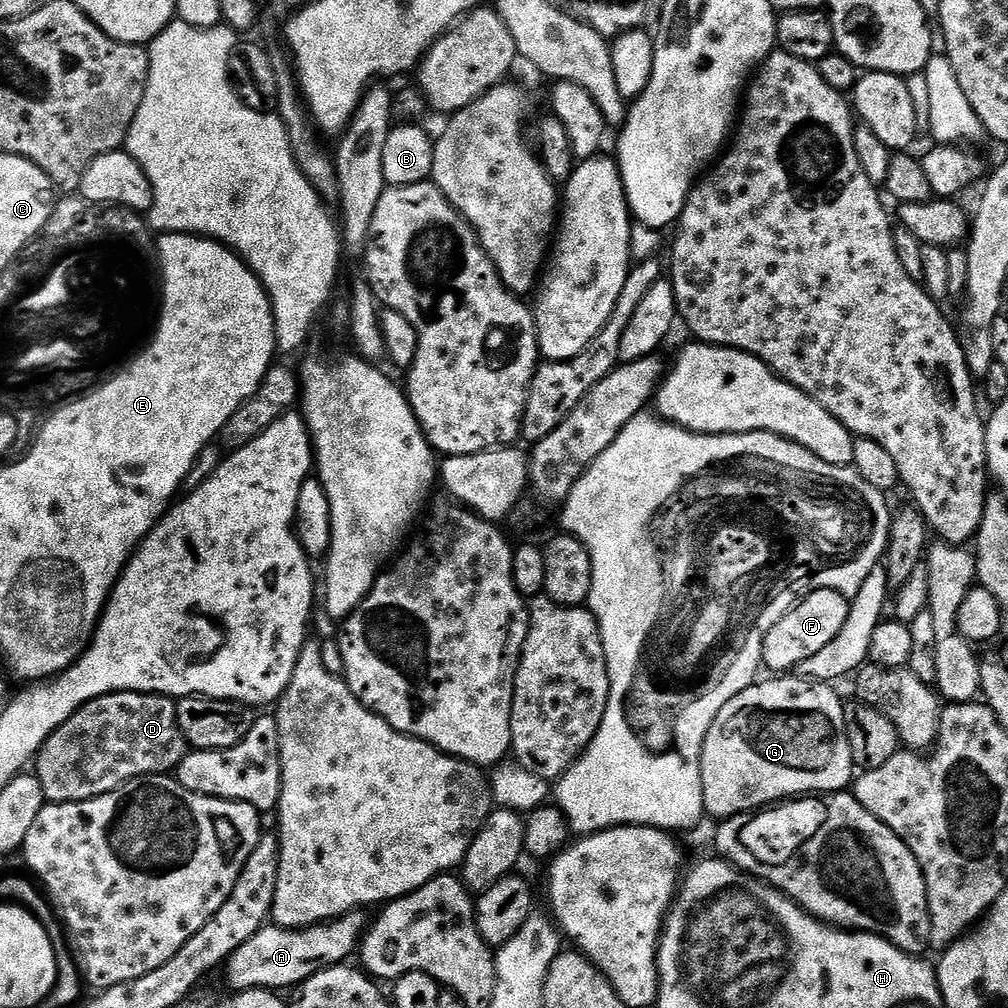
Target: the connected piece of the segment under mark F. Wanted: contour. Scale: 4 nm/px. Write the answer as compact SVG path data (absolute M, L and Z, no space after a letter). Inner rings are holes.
M829 588L822 590L812 590L809 596L797 601L795 606L789 610L774 626L770 626L770 634L762 642L763 667L768 668L772 674L791 673L806 658L818 654L818 650L823 650L829 642L834 642L838 630L846 626L848 609L850 607L849 597L835 592Z

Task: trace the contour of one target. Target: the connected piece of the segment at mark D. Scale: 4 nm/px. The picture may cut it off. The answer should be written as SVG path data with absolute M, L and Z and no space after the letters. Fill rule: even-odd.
M111 692L105 696L94 698L90 702L86 702L86 706L82 706L78 709L62 727L58 730L54 730L54 734L50 734L50 738L40 747L40 753L36 755L34 774L38 778L38 782L42 782L42 794L47 803L69 804L70 802L89 800L95 796L113 792L118 786L122 786L131 780L136 780L139 776L159 776L161 774L171 773L180 765L182 758L188 751L190 751L190 745L178 726L176 700L173 699L173 697L158 696L155 692Z

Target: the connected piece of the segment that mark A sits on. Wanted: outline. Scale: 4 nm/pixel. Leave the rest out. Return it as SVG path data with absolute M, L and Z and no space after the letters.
M360 910L347 912L336 920L328 920L325 924L315 924L309 928L280 928L269 923L260 928L254 938L242 942L242 946L234 950L227 964L223 965L224 980L232 987L233 993L249 992L251 988L281 990L299 986L314 974L345 963L349 959L347 956L357 951L366 931L364 915Z

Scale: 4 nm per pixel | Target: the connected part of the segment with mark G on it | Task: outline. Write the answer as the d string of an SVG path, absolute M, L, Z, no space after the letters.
M768 678L763 682L757 682L744 687L738 695L730 698L726 706L718 709L712 716L712 725L704 739L702 746L702 758L700 759L700 773L702 774L702 798L704 799L704 810L709 817L717 816L717 821L723 822L729 816L737 816L743 812L755 812L763 810L777 802L787 801L789 798L804 798L809 794L831 794L845 791L853 783L854 765L850 754L850 742L846 738L846 722L844 721L845 701L835 692L835 687L824 682L806 680L803 678Z

